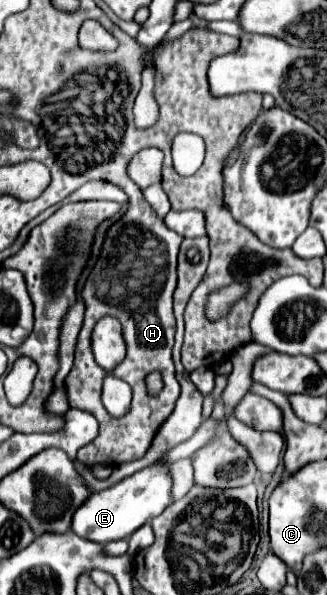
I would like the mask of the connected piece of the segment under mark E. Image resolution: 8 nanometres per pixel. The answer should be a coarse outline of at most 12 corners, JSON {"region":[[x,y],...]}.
{"region":[[155,462],[89,496],[73,532],[123,540],[171,504]]}

